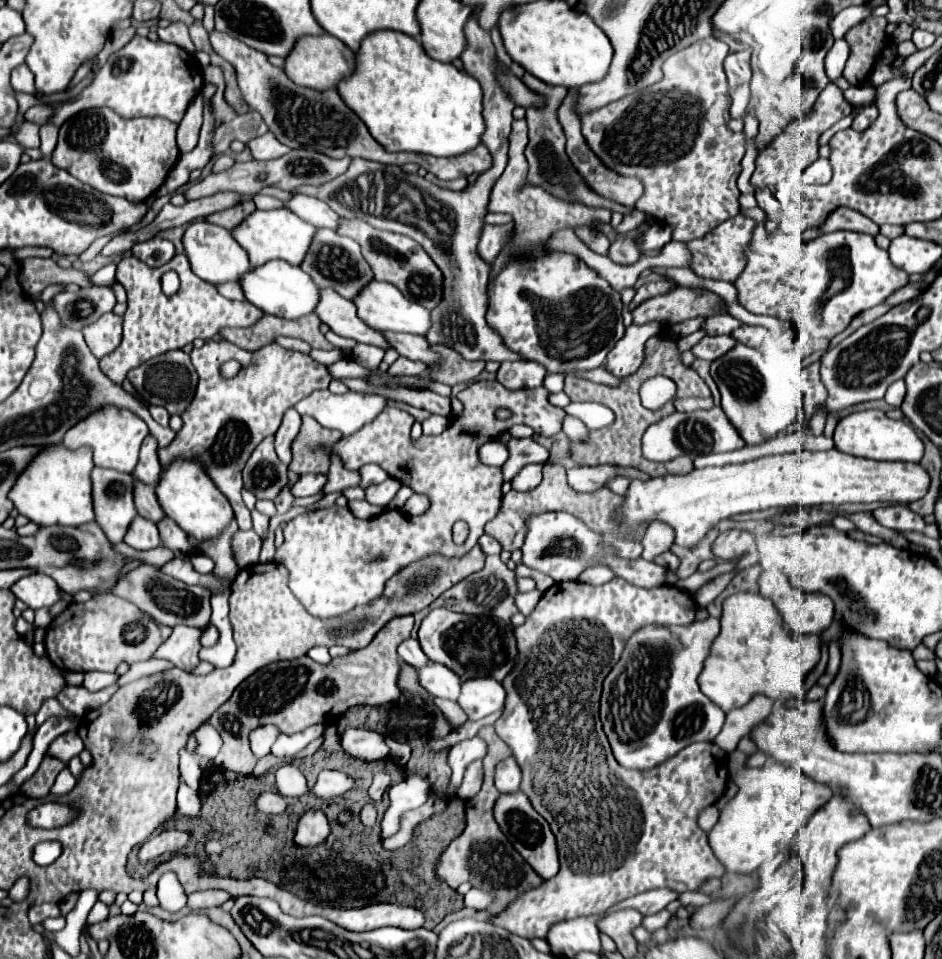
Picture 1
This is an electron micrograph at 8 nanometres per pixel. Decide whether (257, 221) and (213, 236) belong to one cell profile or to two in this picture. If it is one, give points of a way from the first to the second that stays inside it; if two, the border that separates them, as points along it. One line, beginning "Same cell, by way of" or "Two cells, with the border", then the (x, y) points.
Two cells, with the border (231, 231), (234, 240), (246, 251), (248, 260), (253, 267)

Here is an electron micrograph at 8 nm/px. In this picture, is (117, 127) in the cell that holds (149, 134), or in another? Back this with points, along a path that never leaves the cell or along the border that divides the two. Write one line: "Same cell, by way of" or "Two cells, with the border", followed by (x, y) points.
Same cell, by way of (145, 148)

